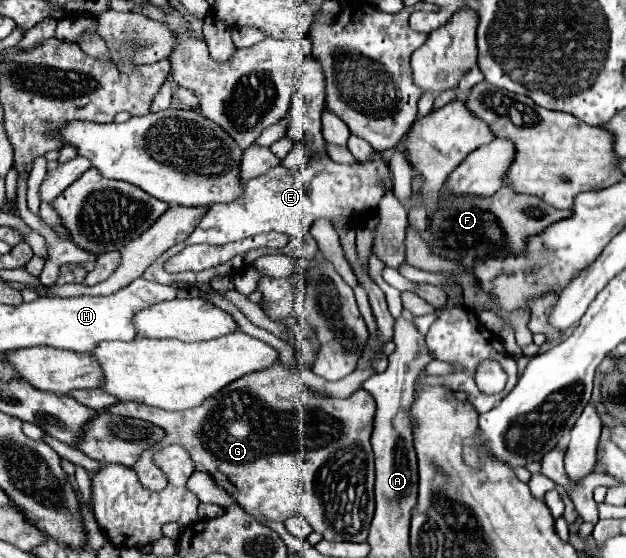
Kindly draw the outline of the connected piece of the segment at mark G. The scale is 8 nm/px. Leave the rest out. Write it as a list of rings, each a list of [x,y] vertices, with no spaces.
[[[278,360],[274,368],[264,368],[262,372],[252,372],[250,376],[238,378],[234,384],[230,384],[230,388],[222,388],[222,392],[216,392],[198,408],[166,412],[162,408],[148,408],[138,402],[122,402],[106,408],[106,412],[140,418],[166,430],[166,440],[148,448],[134,466],[140,482],[152,492],[158,492],[168,484],[166,476],[162,476],[162,470],[152,460],[154,454],[166,444],[182,444],[196,470],[208,472],[216,484],[254,518],[284,522],[290,516],[304,514],[310,526],[326,540],[366,542],[370,520],[374,516],[374,454],[370,436],[376,402],[370,392],[360,388],[354,392],[354,396],[342,400],[334,396],[318,396],[318,392],[302,388],[300,370],[296,366],[288,366]]]

